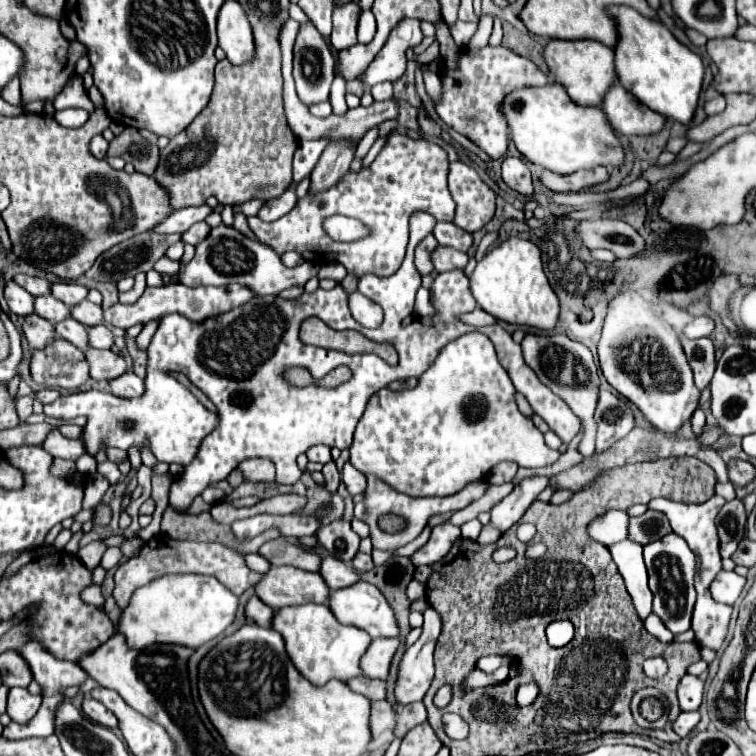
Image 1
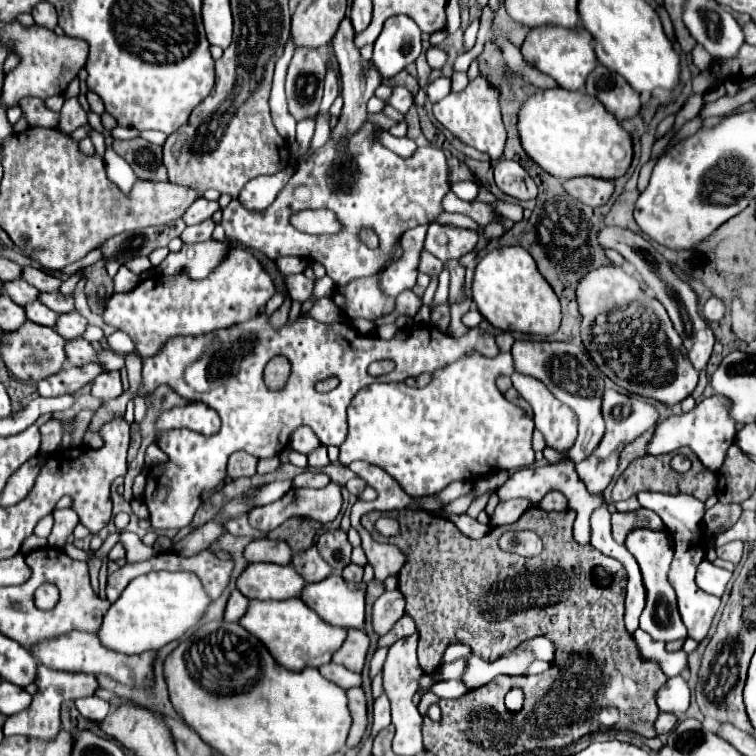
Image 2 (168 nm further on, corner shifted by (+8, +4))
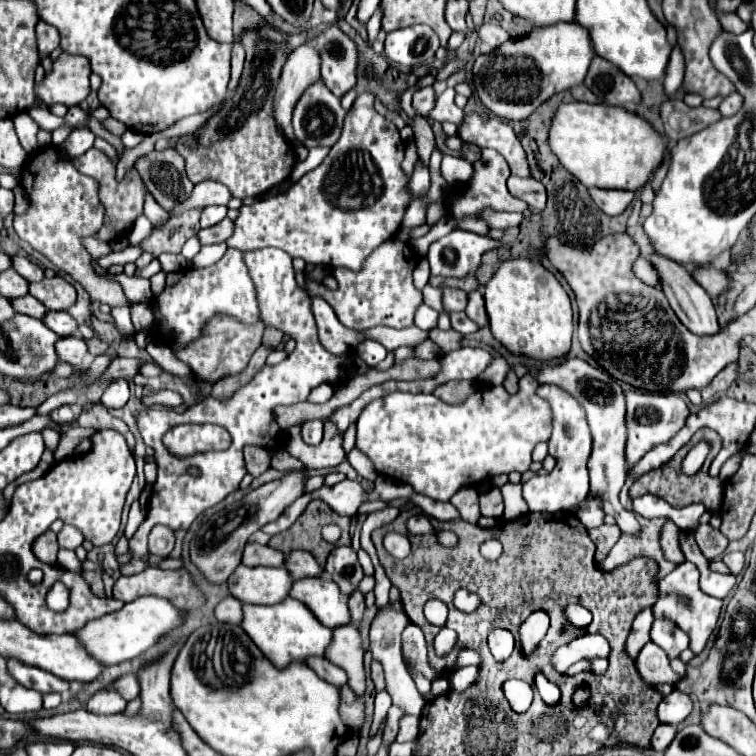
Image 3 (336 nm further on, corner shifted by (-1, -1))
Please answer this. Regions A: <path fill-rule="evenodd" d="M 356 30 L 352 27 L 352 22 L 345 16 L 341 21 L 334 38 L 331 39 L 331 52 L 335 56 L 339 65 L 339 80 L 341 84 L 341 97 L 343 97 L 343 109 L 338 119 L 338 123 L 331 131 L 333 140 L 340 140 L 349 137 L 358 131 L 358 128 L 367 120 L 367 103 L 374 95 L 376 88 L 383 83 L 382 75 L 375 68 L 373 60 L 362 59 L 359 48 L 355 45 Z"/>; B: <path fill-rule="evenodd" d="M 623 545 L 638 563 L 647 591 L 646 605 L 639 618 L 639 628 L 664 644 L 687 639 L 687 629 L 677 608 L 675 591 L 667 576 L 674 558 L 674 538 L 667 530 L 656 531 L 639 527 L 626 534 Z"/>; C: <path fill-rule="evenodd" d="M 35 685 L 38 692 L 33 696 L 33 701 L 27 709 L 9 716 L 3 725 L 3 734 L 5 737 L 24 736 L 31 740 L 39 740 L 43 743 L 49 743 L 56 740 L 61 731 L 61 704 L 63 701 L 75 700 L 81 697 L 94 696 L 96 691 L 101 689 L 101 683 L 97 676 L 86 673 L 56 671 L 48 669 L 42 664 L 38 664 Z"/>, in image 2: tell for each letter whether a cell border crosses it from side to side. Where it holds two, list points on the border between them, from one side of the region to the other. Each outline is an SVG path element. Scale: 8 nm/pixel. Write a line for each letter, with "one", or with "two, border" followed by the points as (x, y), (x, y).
A: one
B: one
C: one

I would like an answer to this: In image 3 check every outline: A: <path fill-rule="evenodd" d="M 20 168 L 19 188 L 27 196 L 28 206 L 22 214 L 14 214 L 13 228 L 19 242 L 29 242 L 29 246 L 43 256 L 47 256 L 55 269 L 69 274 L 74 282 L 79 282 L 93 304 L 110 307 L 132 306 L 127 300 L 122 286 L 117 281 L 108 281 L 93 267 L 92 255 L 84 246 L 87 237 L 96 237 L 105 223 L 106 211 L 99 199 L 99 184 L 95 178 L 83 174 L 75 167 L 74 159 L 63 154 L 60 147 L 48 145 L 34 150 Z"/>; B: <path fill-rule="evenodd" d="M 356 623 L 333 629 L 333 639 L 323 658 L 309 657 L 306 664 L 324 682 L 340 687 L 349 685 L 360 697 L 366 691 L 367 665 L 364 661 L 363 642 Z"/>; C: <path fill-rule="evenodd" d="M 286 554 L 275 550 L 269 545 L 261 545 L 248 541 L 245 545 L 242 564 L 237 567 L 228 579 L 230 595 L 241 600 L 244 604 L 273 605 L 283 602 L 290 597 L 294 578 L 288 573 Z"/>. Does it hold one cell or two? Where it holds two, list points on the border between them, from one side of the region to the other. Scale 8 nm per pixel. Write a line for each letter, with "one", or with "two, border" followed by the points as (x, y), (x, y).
A: one
B: two, border (324, 657), (344, 671), (347, 677), (346, 684)
C: two, border (242, 564), (263, 566), (283, 567)

